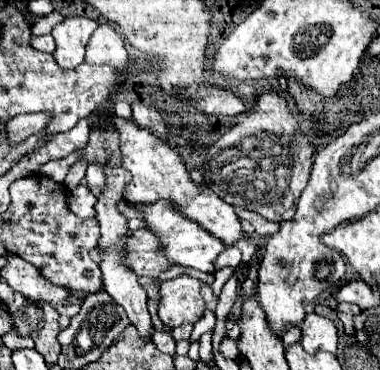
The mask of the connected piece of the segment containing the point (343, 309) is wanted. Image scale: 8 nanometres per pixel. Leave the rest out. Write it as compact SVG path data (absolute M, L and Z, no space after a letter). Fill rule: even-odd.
M340 303L338 305L338 317L340 321L344 323L344 329L348 335L354 335L354 325L352 325L352 317L360 313L360 307L358 305L352 305L352 303Z

